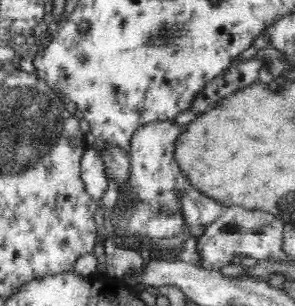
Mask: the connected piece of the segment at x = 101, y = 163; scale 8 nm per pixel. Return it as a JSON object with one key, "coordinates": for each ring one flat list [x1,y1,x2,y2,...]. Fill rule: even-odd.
{"coordinates":[[97,148,86,150,81,161,81,174,87,192,93,199,103,198,107,192,108,178,106,177,105,161]]}

